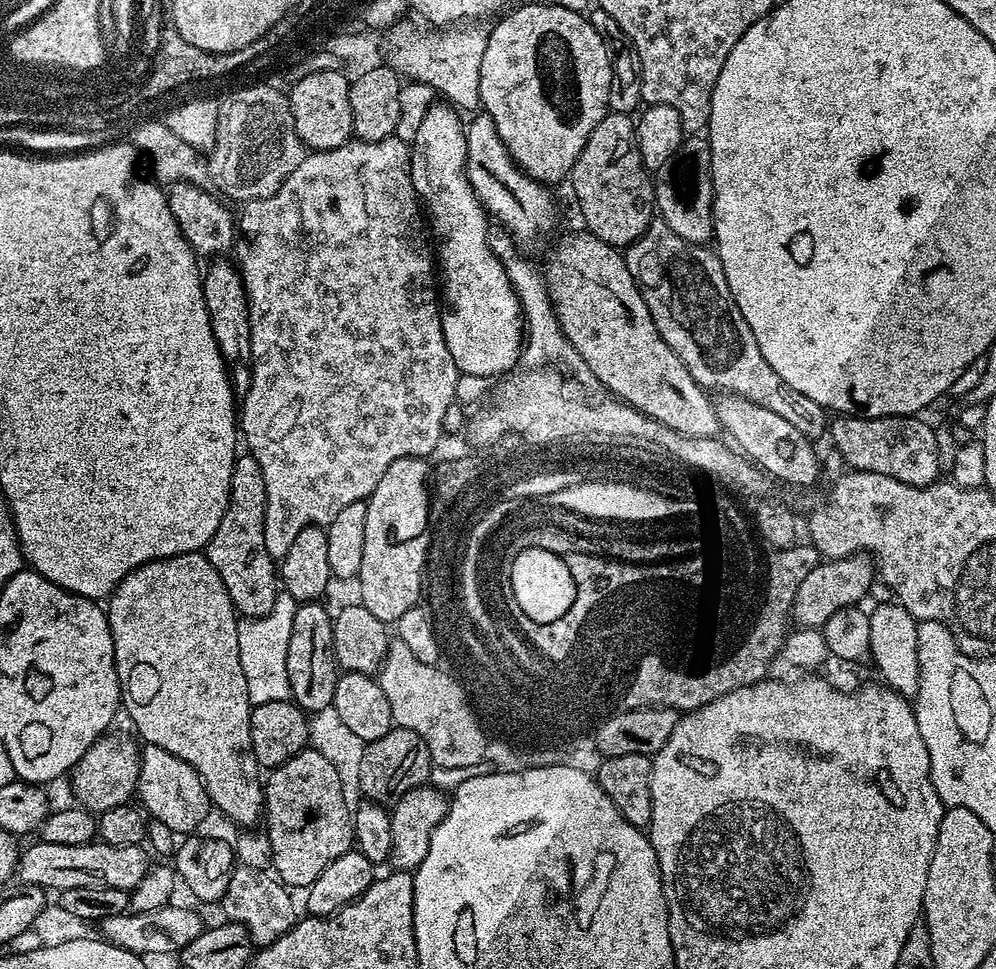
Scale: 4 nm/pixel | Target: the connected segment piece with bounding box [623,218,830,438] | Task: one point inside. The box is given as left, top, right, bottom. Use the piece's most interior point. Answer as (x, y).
(684, 287)

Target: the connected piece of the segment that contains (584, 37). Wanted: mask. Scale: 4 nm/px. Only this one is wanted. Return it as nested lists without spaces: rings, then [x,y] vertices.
[[[548,2],[548,4],[524,4],[521,8],[514,9],[513,12],[507,12],[505,11],[495,21],[495,23],[497,22],[496,25],[491,25],[488,41],[486,42],[486,50],[482,54],[480,103],[483,111],[490,118],[494,118],[494,126],[498,130],[498,138],[502,138],[506,150],[526,175],[533,176],[535,180],[541,182],[560,180],[563,176],[565,179],[571,173],[578,154],[582,154],[582,150],[586,146],[590,134],[594,134],[594,126],[598,126],[598,122],[602,122],[602,118],[607,116],[610,111],[608,95],[610,94],[610,82],[612,81],[611,55],[607,46],[604,45],[604,40],[598,34],[598,30],[594,30],[594,26],[588,21],[587,15],[575,12],[574,10],[566,10],[562,6],[558,6],[555,2]]]

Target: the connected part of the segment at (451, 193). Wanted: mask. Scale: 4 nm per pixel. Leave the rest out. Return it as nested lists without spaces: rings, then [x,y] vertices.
[[[444,102],[433,104],[431,110],[422,120],[418,129],[416,143],[411,145],[412,154],[412,181],[417,197],[422,201],[423,207],[432,211],[430,232],[433,237],[440,239],[438,244],[438,272],[442,277],[442,307],[440,321],[442,334],[446,338],[446,350],[450,350],[450,358],[454,358],[454,366],[465,377],[493,376],[503,377],[511,373],[515,364],[522,360],[522,345],[525,338],[525,319],[520,310],[520,299],[508,277],[505,261],[500,261],[492,253],[488,245],[488,224],[490,217],[480,205],[480,199],[468,181],[466,174],[466,146],[468,134],[465,121],[460,121],[461,113],[455,107]]]

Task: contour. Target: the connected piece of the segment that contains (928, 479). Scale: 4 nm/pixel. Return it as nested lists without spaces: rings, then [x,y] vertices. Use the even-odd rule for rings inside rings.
[[[845,416],[833,419],[830,436],[836,439],[836,448],[849,469],[857,472],[886,474],[906,482],[910,486],[925,488],[941,479],[942,463],[938,444],[935,442],[936,429],[932,424],[914,416],[883,416],[868,420],[864,416]]]

